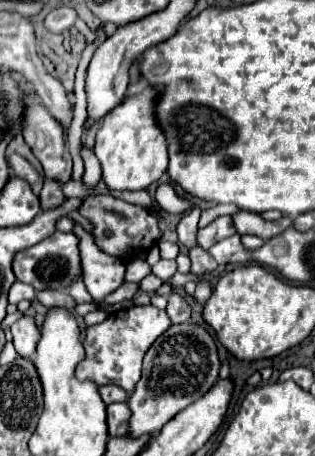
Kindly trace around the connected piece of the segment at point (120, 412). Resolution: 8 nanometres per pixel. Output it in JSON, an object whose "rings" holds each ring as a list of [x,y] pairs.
{"rings":[[[125,402],[109,404],[107,406],[107,426],[109,426],[109,436],[123,436],[129,430],[129,418],[131,410]]]}

